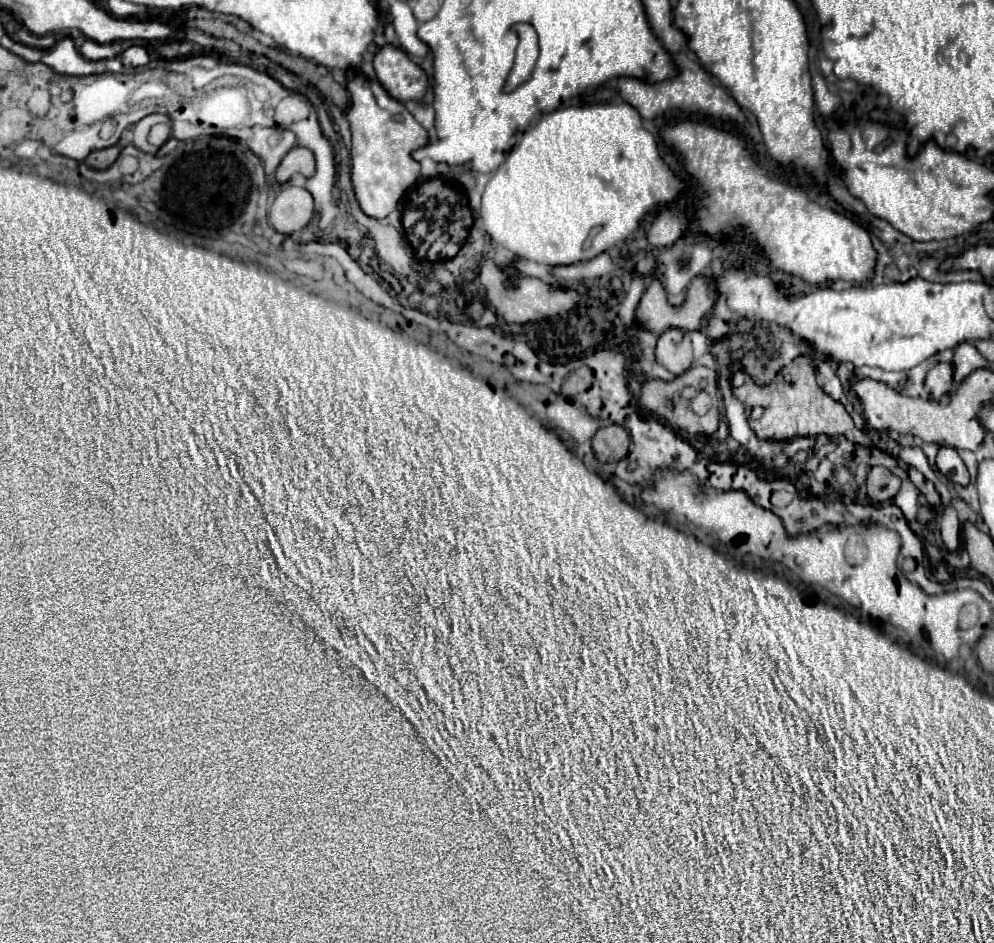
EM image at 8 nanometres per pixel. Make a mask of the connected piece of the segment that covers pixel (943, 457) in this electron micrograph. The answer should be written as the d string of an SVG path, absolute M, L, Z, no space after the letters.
M939 447L937 459L935 459L937 469L951 481L959 483L959 485L967 485L969 483L969 473L967 467L963 465L959 453L951 447Z

